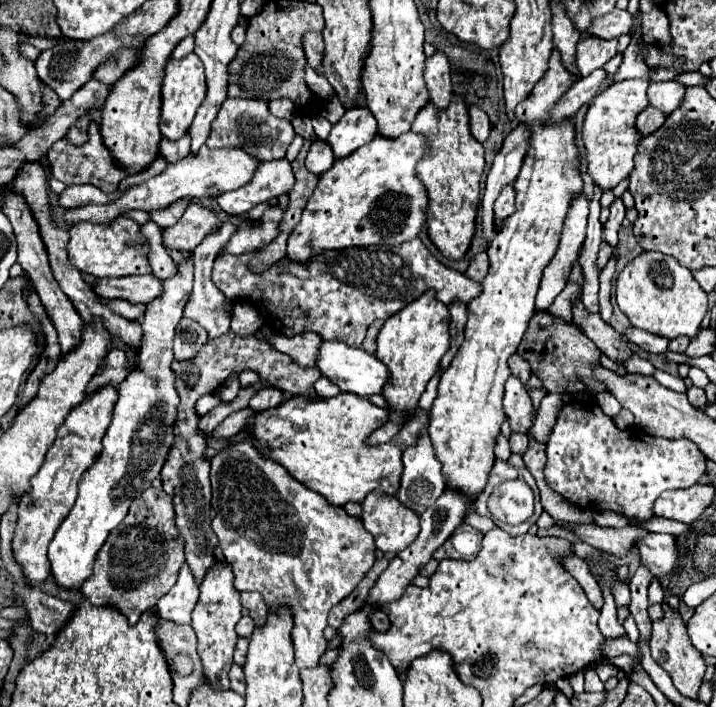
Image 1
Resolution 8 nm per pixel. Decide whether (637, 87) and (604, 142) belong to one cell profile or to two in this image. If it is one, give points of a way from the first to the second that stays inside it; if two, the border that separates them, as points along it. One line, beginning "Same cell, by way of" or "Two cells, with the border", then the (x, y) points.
Same cell, by way of (639, 98)

